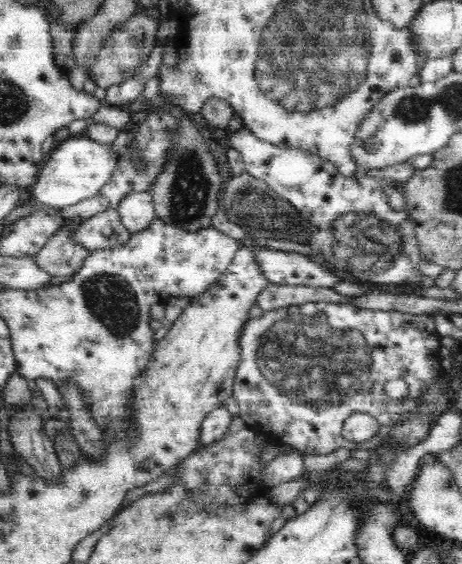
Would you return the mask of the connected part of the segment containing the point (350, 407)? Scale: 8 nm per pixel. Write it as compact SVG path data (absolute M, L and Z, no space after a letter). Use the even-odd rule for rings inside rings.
M308 301L302 305L292 305L292 307L284 307L284 309L272 309L268 313L263 313L260 318L248 319L248 324L244 325L244 333L241 334L241 363L237 370L237 377L232 389L233 397L239 406L239 417L244 421L246 426L259 433L272 433L276 437L280 437L282 443L292 446L293 449L300 453L312 453L312 455L324 455L332 453L333 449L360 449L370 451L376 449L380 443L388 441L391 436L392 429L395 428L400 421L406 417L411 417L412 413L416 413L418 409L418 401L420 401L420 393L426 391L442 373L446 373L440 365L440 345L441 339L436 331L434 317L437 313L423 313L420 315L412 315L411 313L400 313L399 311L370 311L369 309L360 309L352 304L333 304L324 301ZM392 379L403 379L408 383L409 392L406 398L394 400L389 398L384 392L384 385ZM352 413L366 413L375 417L380 424L380 429L374 437L370 437L368 441L358 443L343 438L342 428L344 421L352 415Z

